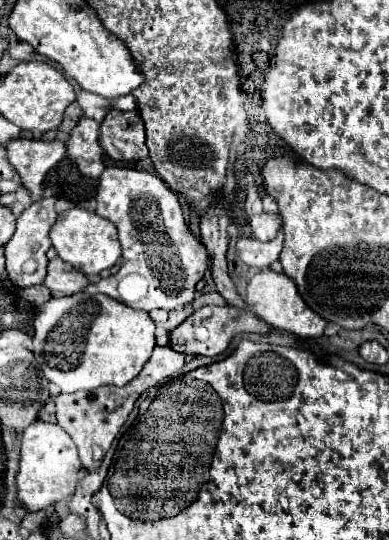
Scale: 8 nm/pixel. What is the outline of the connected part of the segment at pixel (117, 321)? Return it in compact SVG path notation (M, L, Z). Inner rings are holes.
M74 293L68 297L52 297L46 305L38 307L34 319L34 355L40 363L46 379L62 389L62 393L74 391L94 391L102 385L124 387L130 383L150 359L156 339L154 339L154 321L146 311L130 309L106 297L102 293L88 295L88 293Z

